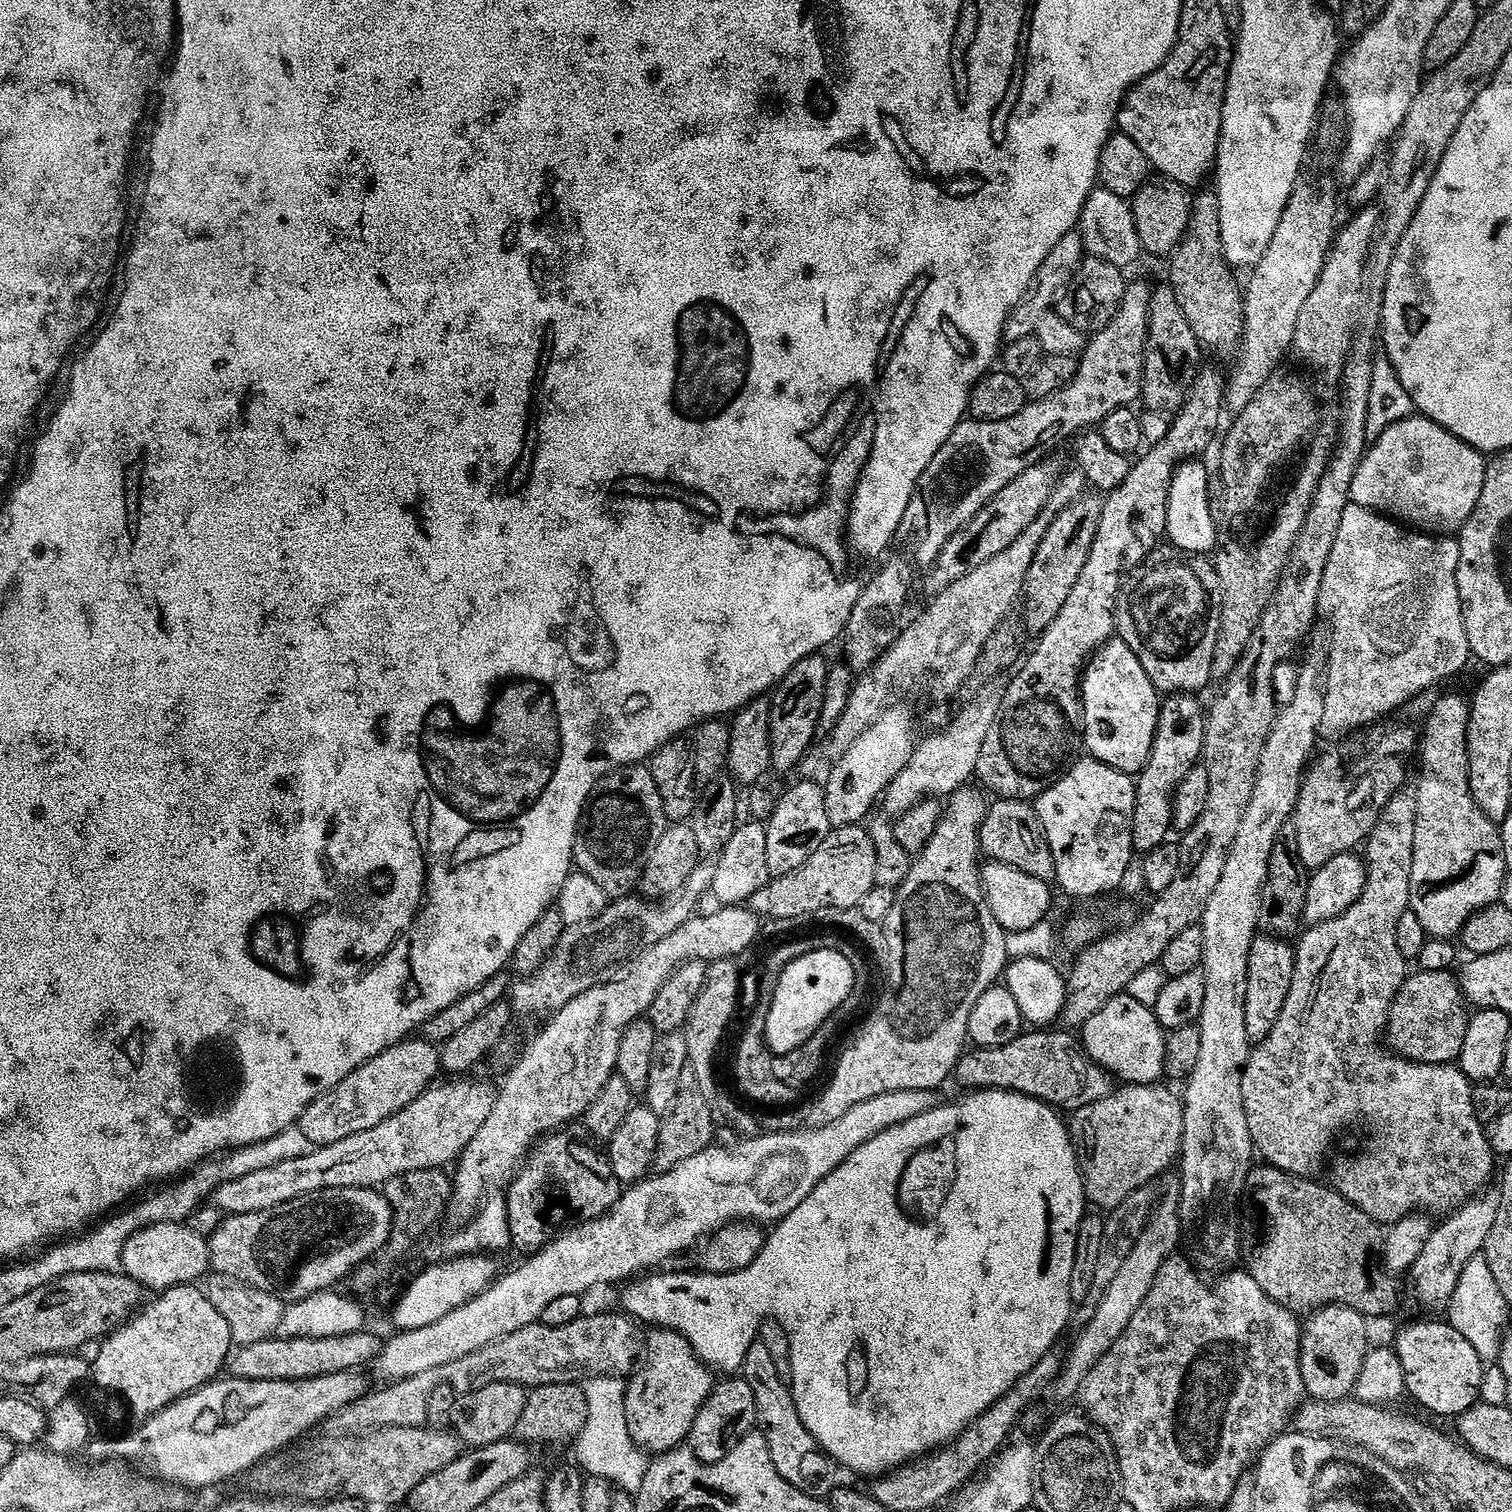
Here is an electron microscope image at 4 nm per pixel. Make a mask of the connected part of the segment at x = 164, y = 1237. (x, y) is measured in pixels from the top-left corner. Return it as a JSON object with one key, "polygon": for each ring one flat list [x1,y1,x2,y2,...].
{"polygon":[[165,1222,143,1228,134,1234,130,1242,126,1242,126,1250,122,1254,123,1275,136,1280,145,1289,156,1288,155,1290,192,1284,200,1275,203,1277,210,1268,208,1240,188,1227,192,1226,184,1222]]}

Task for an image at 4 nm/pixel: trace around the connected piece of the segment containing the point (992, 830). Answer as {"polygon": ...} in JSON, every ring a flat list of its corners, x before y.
{"polygon":[[997,799,989,807,979,827,978,848,988,855,989,861,1006,866,1014,866,1039,880,1055,881,1053,858,1048,850,1048,842,1040,831,1040,822,1031,803,1022,800]]}

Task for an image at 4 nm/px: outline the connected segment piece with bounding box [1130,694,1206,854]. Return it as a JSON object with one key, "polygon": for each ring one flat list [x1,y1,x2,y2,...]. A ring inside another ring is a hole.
{"polygon":[[1174,694,1167,697,1160,708,1159,725,1156,727,1152,757,1138,780,1136,805,1130,817,1130,844,1147,854,1169,839,1168,831,1173,831,1172,802,1184,775,1201,759,1196,753,1196,744,1204,746,1206,716,1197,697,1190,694],[1184,756,1184,760,1180,760]]}

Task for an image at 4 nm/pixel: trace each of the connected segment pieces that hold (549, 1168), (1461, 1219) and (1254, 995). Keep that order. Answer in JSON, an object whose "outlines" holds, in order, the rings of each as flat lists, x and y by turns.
{"outlines":[[[549,1134,539,1141,528,1153,528,1159,517,1171,514,1179,507,1185,508,1221,512,1231,512,1244,524,1244,536,1232,540,1224,540,1211,548,1204,544,1191,551,1186,559,1186,562,1178,571,1176,583,1178,593,1165,588,1162,580,1164,580,1156,572,1149,572,1140,564,1134]],[[1473,1198,1464,1205,1463,1208,1457,1208,1455,1212,1447,1217,1445,1224,1437,1223,1432,1230,1432,1236,1426,1242,1426,1246,1410,1269,1410,1277,1412,1276,1412,1288,1416,1291,1416,1300,1424,1308,1440,1308,1447,1309,1448,1304,1452,1301,1454,1290,1458,1286,1458,1278,1462,1278,1462,1270,1466,1266,1466,1262,1470,1262,1475,1256,1481,1255,1486,1238,1490,1234,1490,1230,1496,1221,1497,1201,1480,1200,1481,1198]],[[1265,935,1253,940,1250,946,1248,974,1242,985,1244,1022,1249,1041,1259,1042,1268,1037,1288,997,1296,969,1296,953,1293,945,1288,943,1287,939]]]}

